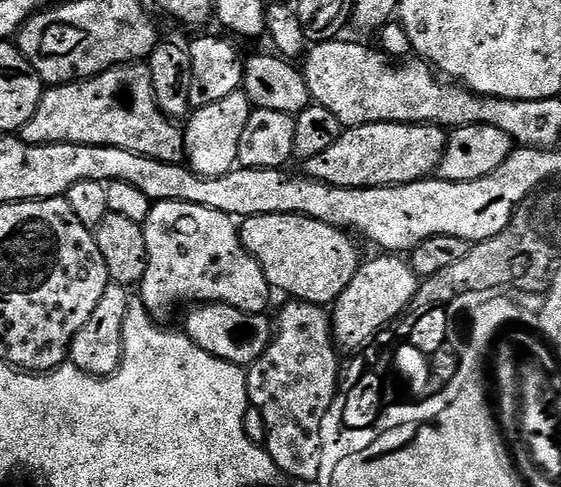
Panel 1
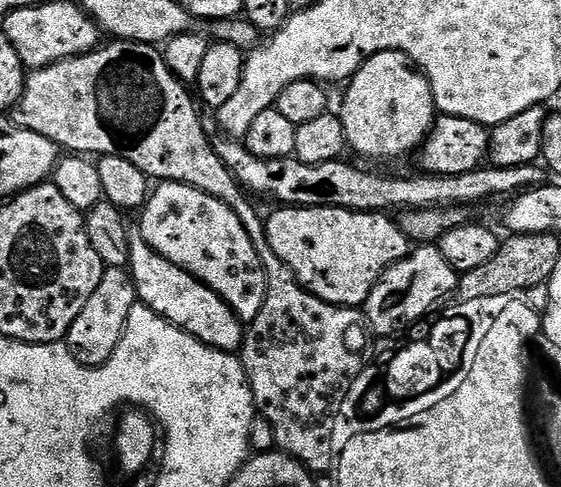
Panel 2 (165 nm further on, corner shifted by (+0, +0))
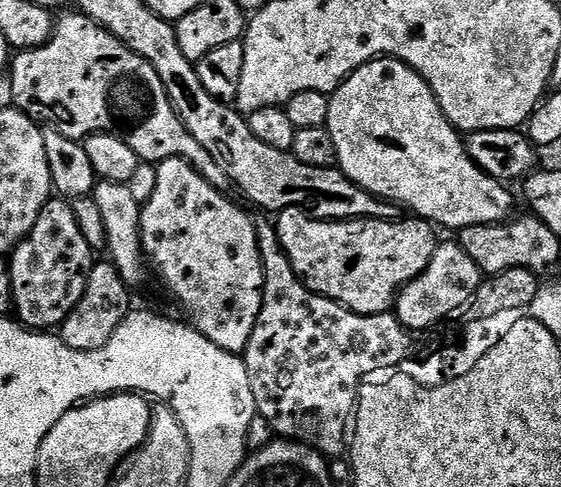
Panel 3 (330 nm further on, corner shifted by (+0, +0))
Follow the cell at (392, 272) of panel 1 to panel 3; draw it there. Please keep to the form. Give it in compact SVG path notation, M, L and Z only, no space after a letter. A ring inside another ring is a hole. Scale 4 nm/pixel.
M437 243L434 258L430 258L430 266L426 266L426 270L422 270L418 278L411 280L396 293L394 315L409 332L424 332L427 328L434 327L439 320L454 315L460 307L461 311L478 290L481 279L482 273L474 258L470 258L470 254L466 254L466 250L462 250L459 243Z

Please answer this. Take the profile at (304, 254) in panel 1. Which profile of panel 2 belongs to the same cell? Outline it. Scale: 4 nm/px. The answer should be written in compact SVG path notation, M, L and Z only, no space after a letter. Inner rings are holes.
M280 206L277 212L267 217L264 229L268 235L270 242L270 250L274 250L274 254L278 254L278 258L282 258L282 262L286 262L286 266L290 266L290 270L296 276L296 281L301 284L307 292L313 292L318 298L322 298L328 304L336 304L339 308L360 308L368 301L370 290L374 290L374 286L382 278L382 274L389 266L396 264L402 258L406 258L410 251L410 241L408 235L404 233L403 228L391 215L383 212L360 212L352 211L348 208L329 208L329 207L297 207L297 206Z

